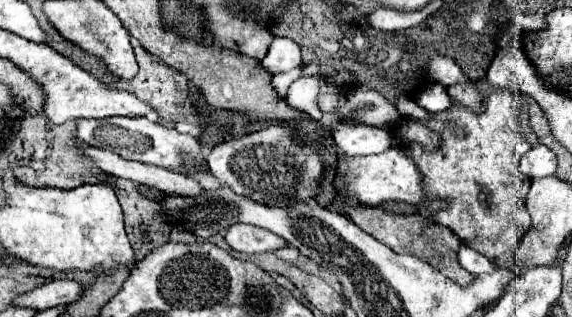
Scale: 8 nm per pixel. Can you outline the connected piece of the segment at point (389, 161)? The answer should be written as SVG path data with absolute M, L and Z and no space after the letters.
M391 148L383 154L373 154L373 156L339 154L337 172L343 176L347 196L355 198L363 206L381 206L383 202L407 202L407 204L415 204L418 214L432 222L434 221L433 212L447 206L445 202L425 200L415 162L411 162L411 158L405 156L405 152L401 148Z

